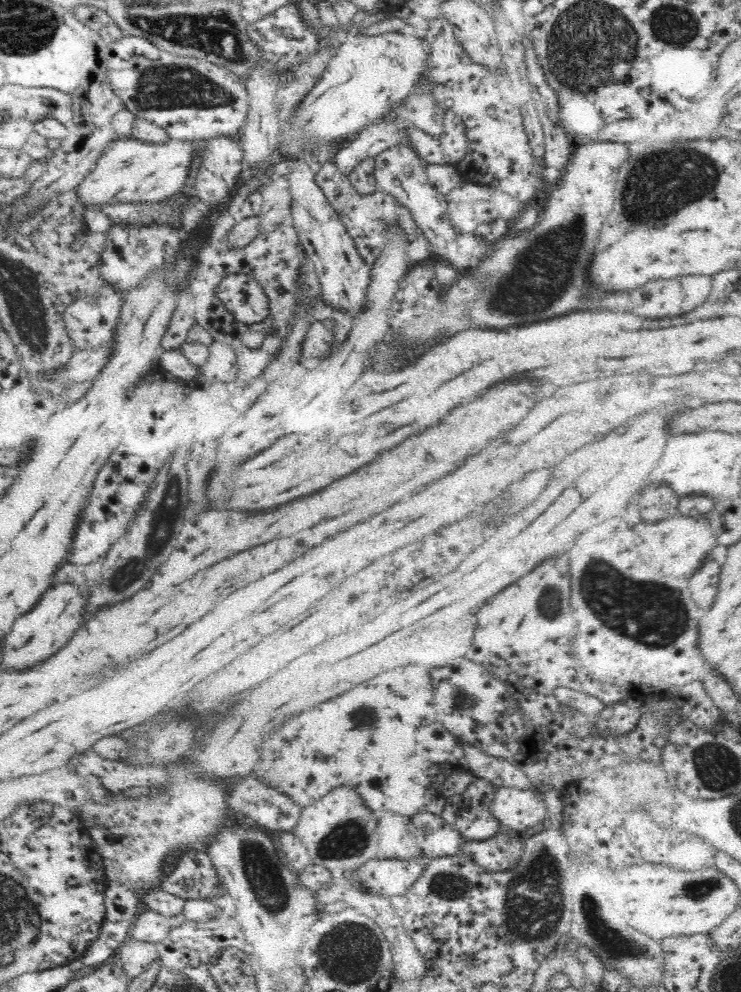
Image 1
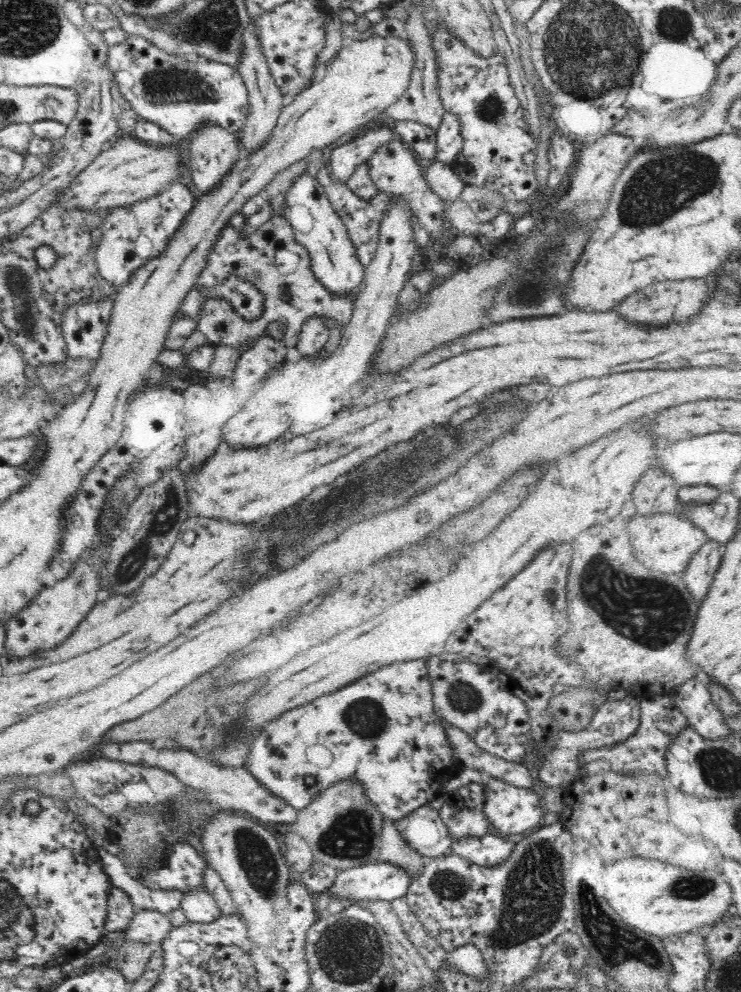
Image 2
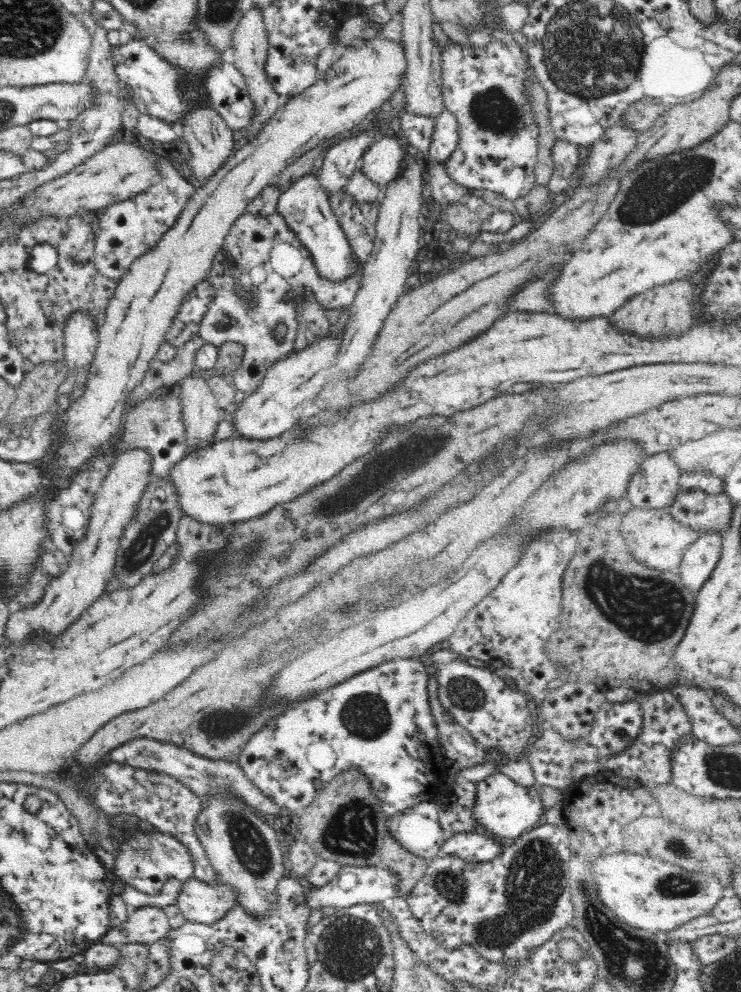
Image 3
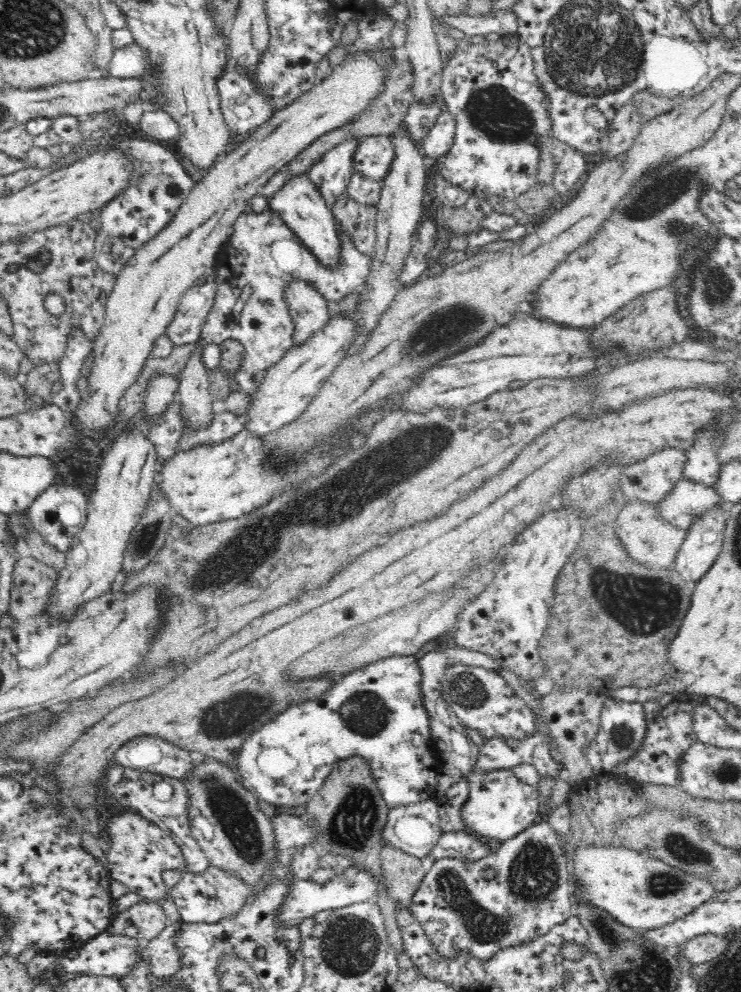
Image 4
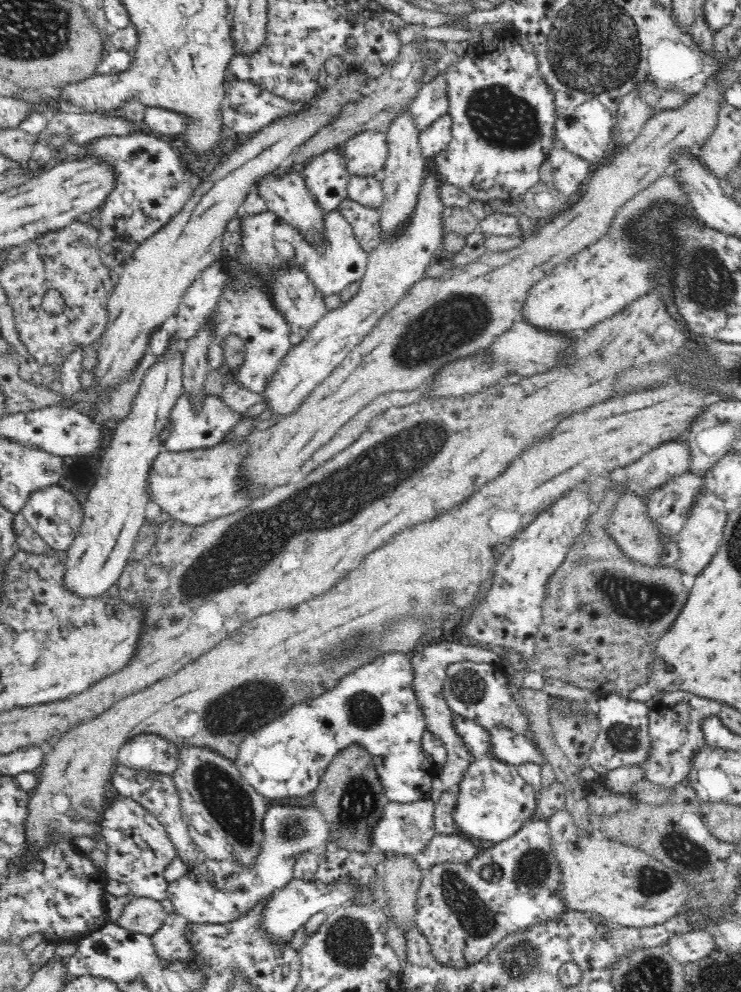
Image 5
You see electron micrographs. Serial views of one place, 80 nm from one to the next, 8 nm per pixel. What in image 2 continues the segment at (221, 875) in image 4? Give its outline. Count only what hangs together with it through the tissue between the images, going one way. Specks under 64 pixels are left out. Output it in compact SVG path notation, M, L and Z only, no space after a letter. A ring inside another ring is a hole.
M194 890L184 894L179 918L190 922L208 923L220 916L217 902L206 890Z

